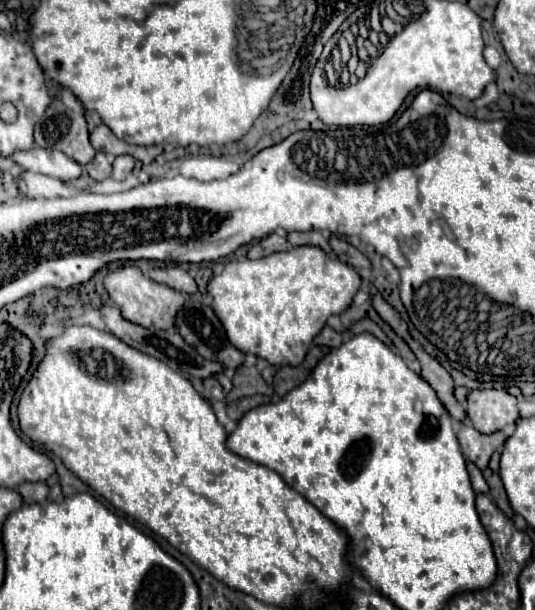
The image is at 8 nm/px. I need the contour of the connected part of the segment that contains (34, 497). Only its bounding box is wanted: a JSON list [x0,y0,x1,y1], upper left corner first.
[19,482,47,504]

